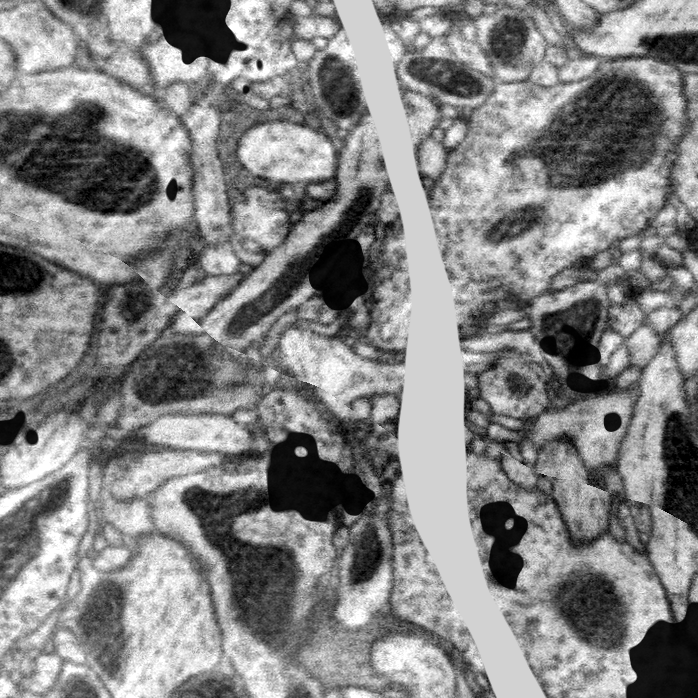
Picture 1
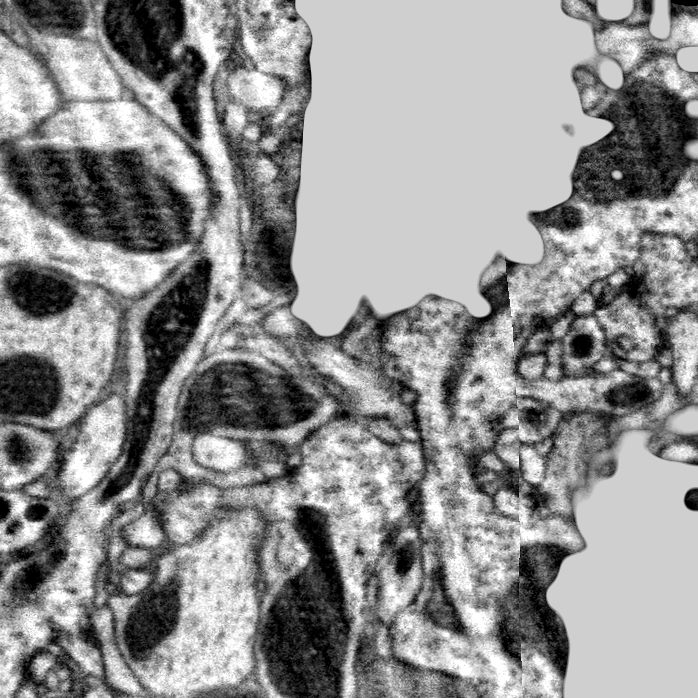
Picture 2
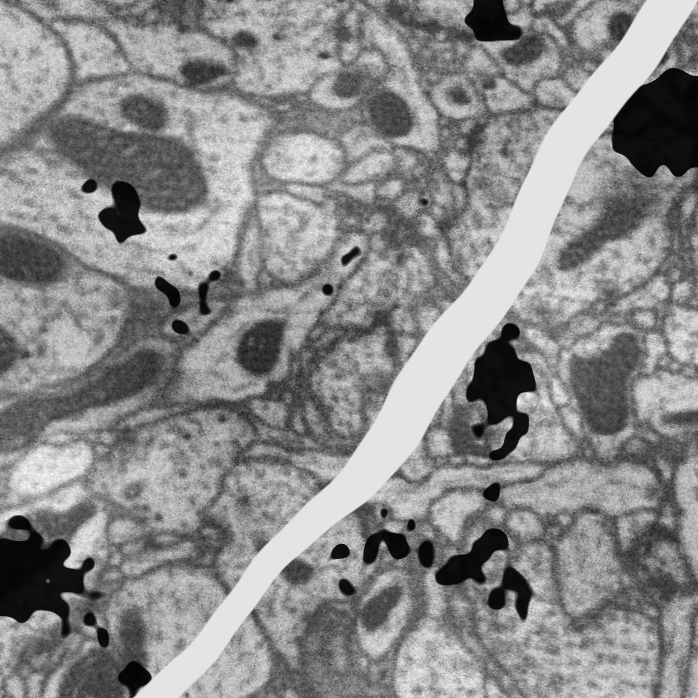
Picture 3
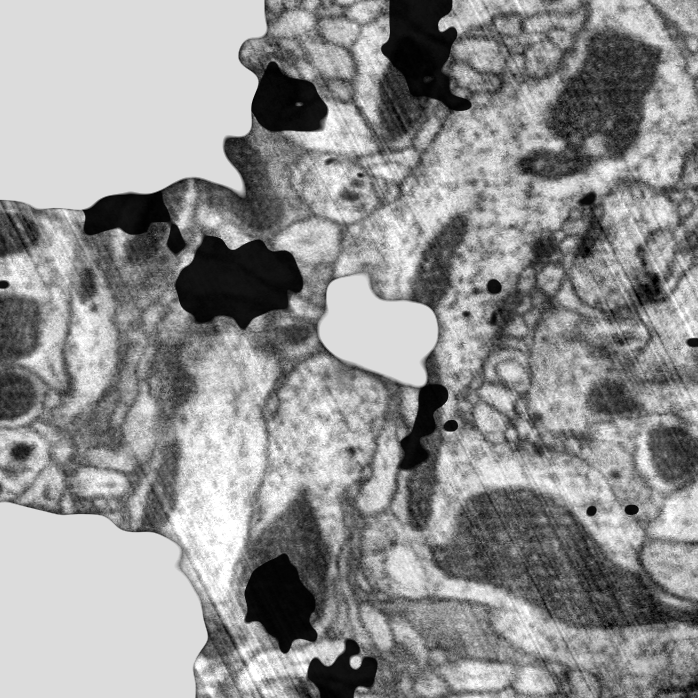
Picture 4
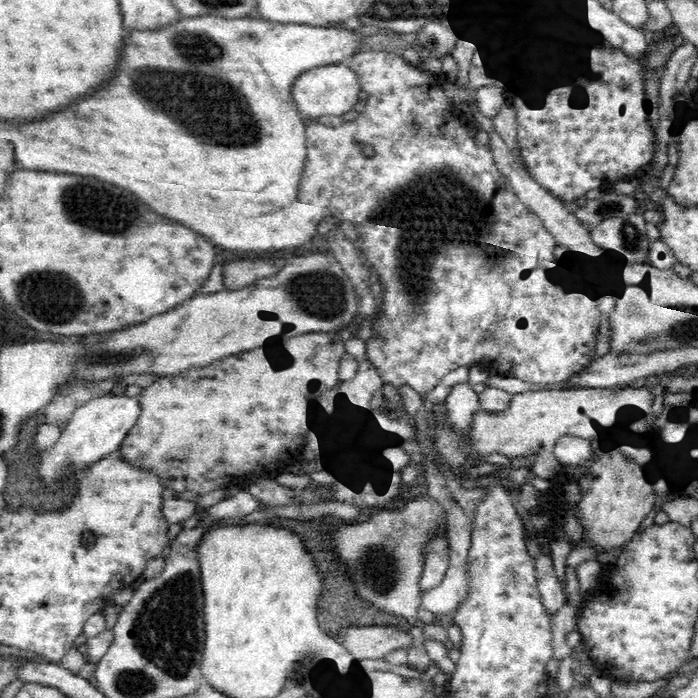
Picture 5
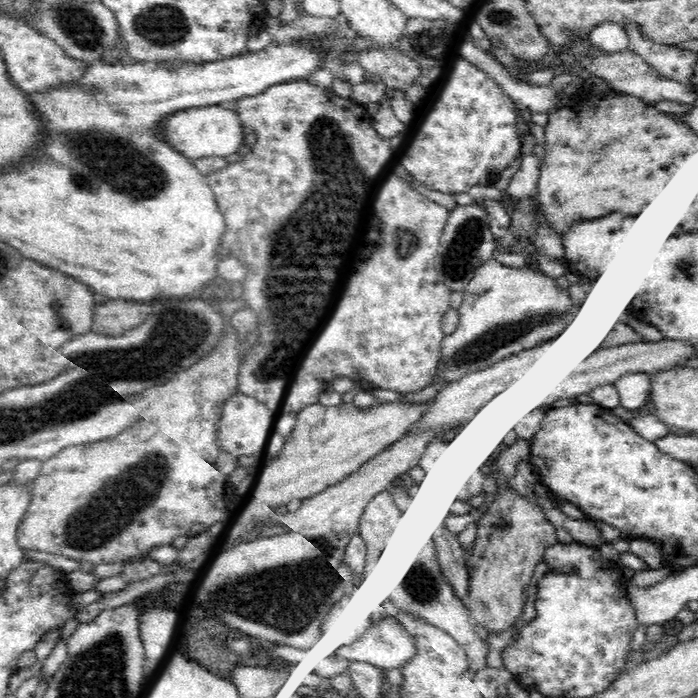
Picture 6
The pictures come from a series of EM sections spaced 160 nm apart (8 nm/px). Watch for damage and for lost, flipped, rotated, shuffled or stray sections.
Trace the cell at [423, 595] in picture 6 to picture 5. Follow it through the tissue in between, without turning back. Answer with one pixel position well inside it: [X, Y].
[568, 620]

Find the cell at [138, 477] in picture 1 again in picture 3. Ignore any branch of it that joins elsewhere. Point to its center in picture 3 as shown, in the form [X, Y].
[409, 501]

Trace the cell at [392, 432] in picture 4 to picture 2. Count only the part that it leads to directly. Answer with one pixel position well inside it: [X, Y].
[401, 576]

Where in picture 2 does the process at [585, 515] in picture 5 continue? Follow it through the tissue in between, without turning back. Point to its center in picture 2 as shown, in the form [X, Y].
[579, 467]

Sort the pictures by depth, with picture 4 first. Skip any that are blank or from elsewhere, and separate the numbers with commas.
4, 2, 1, 3, 5, 6

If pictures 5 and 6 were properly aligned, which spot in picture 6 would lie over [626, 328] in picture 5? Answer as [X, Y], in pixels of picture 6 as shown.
[482, 327]

